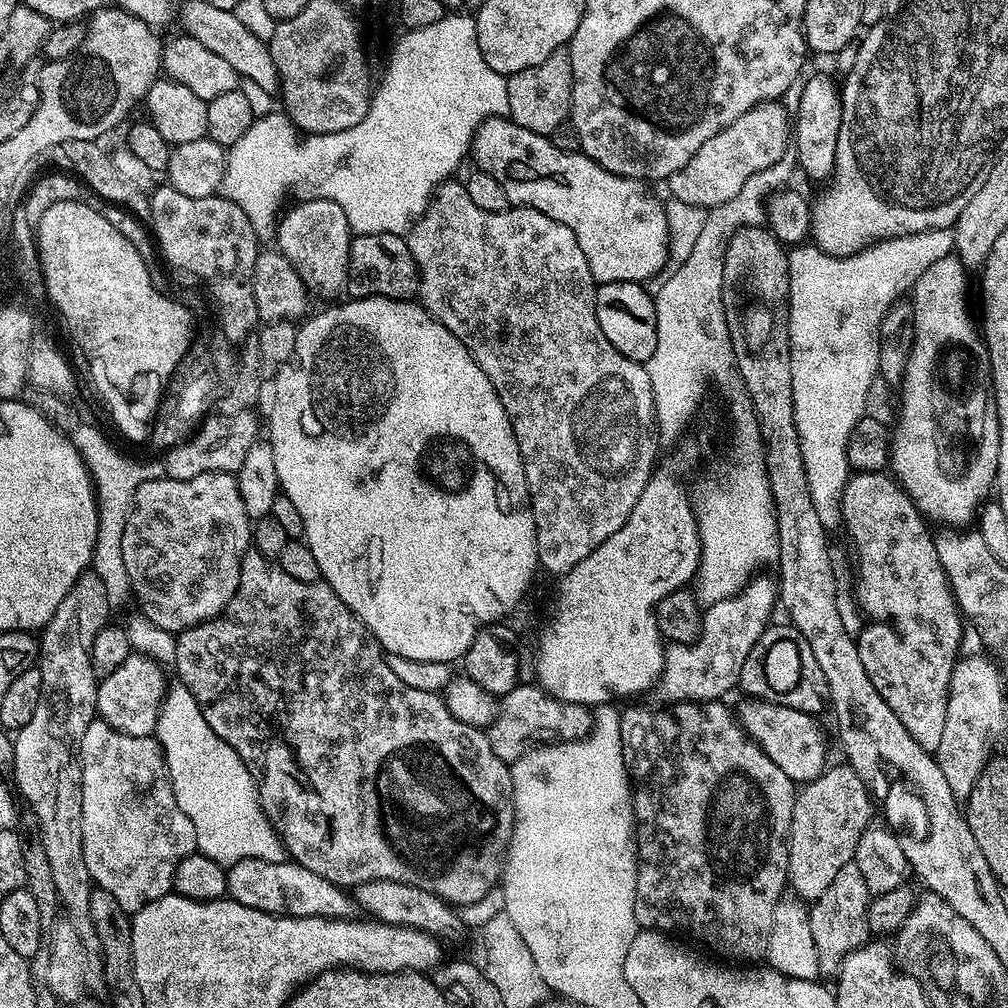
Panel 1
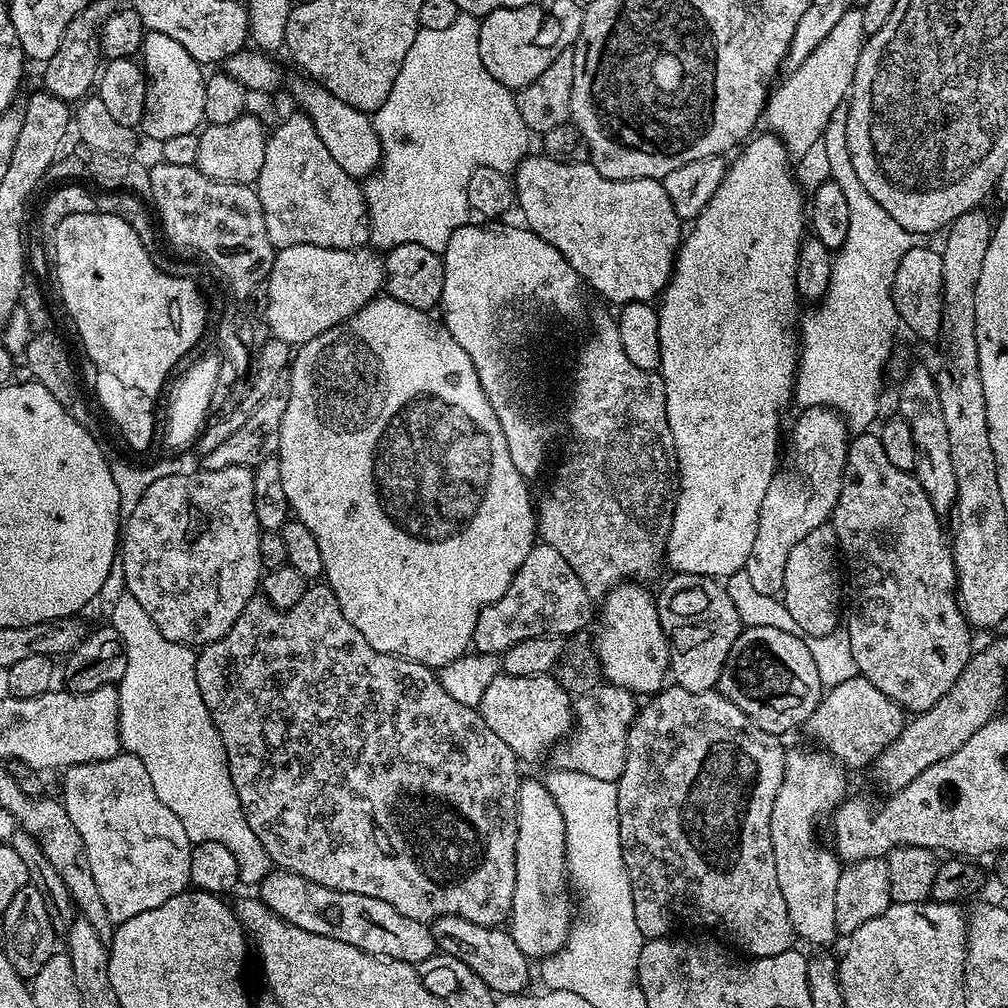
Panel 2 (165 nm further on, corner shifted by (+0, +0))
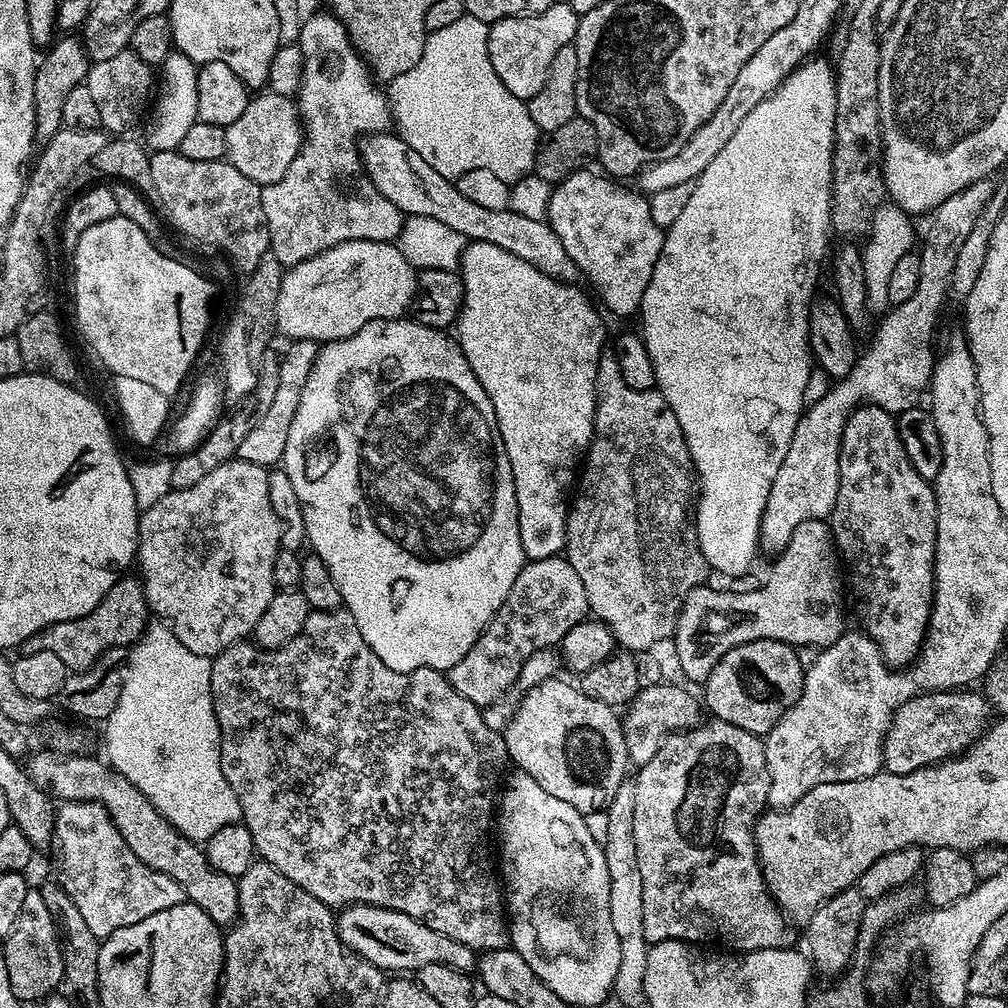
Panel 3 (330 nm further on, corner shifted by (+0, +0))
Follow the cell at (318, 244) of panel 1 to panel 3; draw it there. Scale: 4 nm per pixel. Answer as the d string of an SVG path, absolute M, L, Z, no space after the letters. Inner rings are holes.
M331 11L316 12L305 19L300 39L304 65L300 91L294 99L300 110L300 123L304 129L304 142L301 144L290 170L278 178L278 182L263 185L262 210L266 214L266 226L270 230L270 255L278 262L291 266L310 258L319 252L330 250L342 242L369 240L370 242L392 242L400 235L402 213L390 198L382 198L364 173L360 160L358 137L361 134L383 132L390 124L390 105L385 89L374 79L363 56L356 51L344 24Z

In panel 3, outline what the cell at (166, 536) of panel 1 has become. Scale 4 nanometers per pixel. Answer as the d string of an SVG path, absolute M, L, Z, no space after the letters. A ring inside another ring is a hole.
M239 458L226 461L218 470L210 470L206 478L194 482L189 488L178 488L167 492L154 506L143 509L140 517L140 537L136 547L135 563L140 564L139 579L144 585L144 597L148 603L151 615L157 621L167 624L168 628L186 646L186 650L194 650L194 654L202 654L214 658L222 650L226 650L231 644L239 644L247 641L256 631L258 618L262 618L266 606L270 606L270 598L277 594L276 583L274 582L274 558L280 553L280 523L270 506L270 482L268 481L269 469L262 466L254 466L254 462L246 462Z

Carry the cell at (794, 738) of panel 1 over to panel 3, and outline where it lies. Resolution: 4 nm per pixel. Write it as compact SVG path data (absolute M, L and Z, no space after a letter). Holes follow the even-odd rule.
M976 690L924 692L910 698L892 715L884 734L883 771L910 774L931 764L941 764L950 756L958 756L979 738L990 723L990 705Z

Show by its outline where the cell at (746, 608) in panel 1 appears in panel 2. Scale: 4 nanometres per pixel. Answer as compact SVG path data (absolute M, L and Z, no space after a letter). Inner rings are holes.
M804 408L792 428L792 445L788 448L788 465L783 465L772 477L766 490L766 498L762 498L762 506L758 506L758 534L754 534L754 546L750 546L750 558L745 562L742 572L752 579L752 584L764 596L779 597L784 591L786 578L786 562L790 550L806 538L810 530L829 523L832 511L838 502L838 494L842 490L842 478L846 466L846 454L850 443L850 429L843 416L830 408Z

